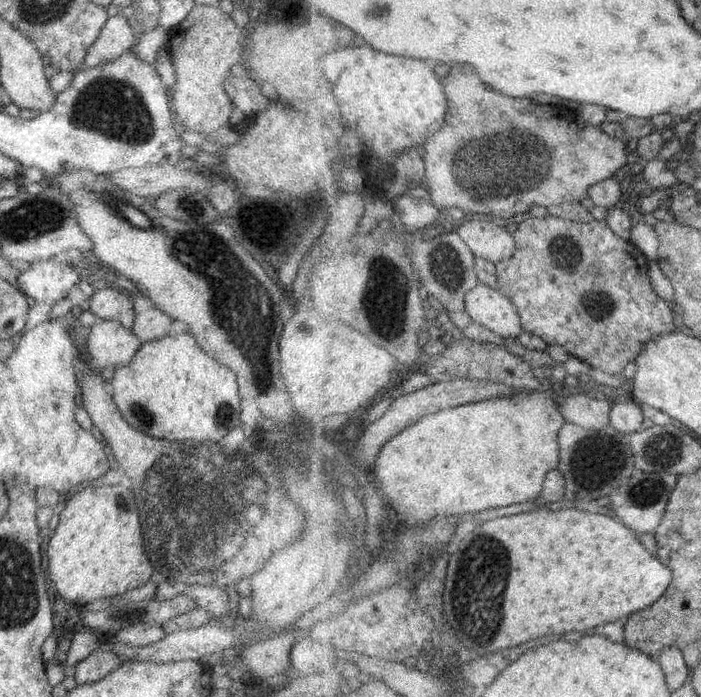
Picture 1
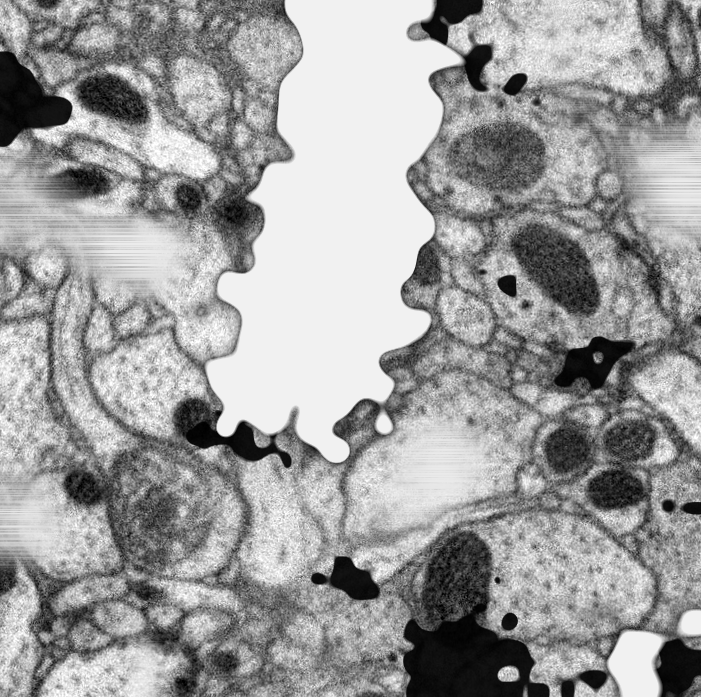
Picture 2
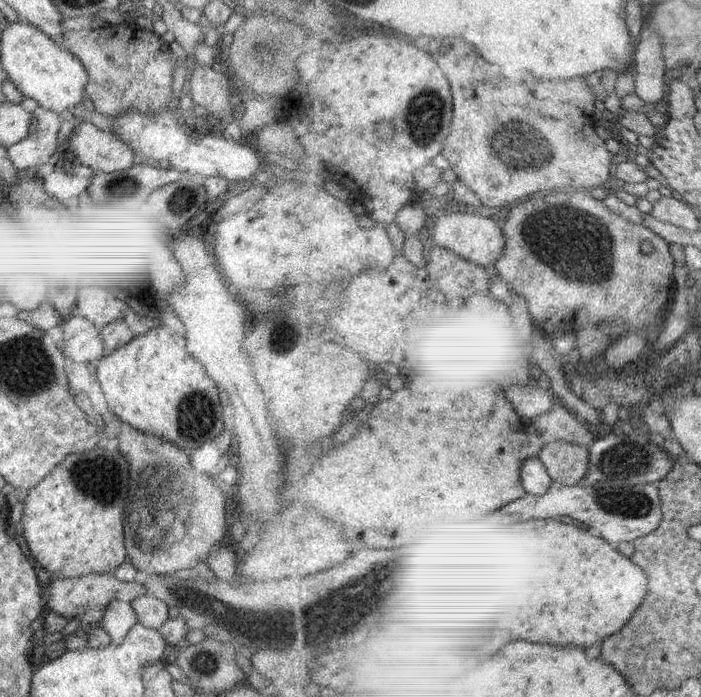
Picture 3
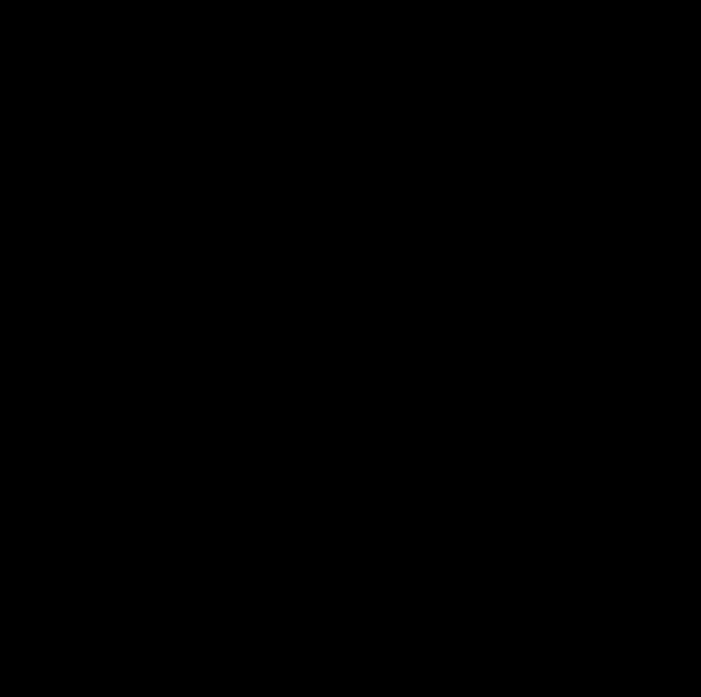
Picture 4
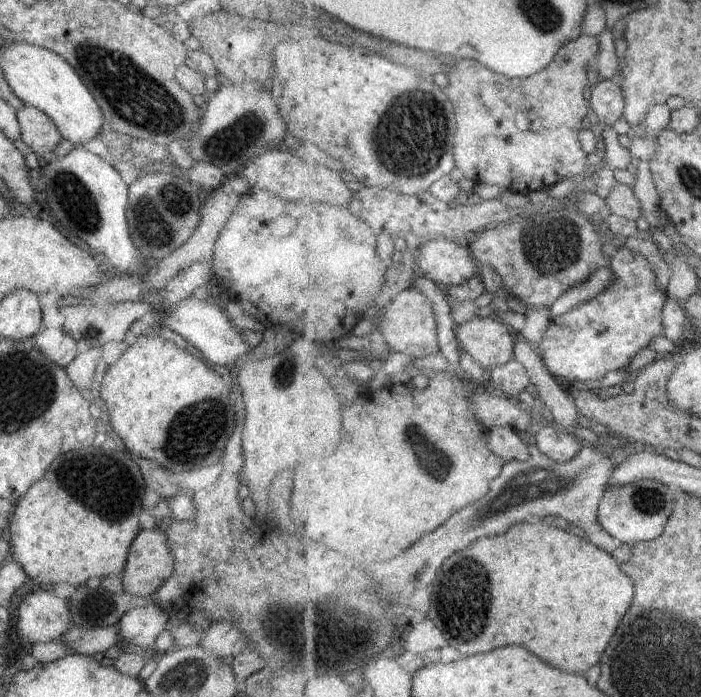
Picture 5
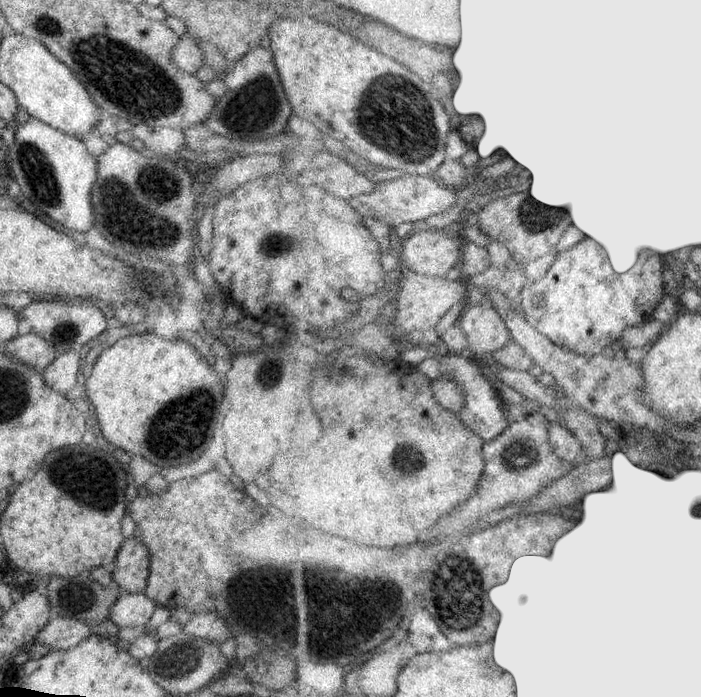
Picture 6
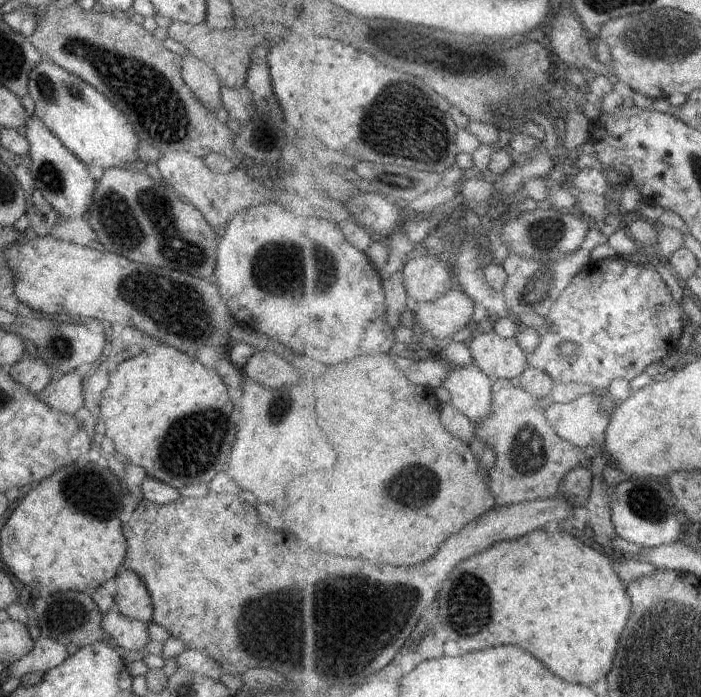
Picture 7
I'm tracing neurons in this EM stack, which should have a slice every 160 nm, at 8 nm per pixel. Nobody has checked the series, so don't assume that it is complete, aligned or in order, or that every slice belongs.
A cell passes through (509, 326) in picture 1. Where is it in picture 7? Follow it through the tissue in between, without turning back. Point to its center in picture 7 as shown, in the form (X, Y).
(501, 358)

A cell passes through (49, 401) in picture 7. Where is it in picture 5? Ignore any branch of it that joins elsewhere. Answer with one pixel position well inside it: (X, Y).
(80, 371)

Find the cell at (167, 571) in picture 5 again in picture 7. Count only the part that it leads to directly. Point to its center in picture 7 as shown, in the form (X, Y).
(132, 598)

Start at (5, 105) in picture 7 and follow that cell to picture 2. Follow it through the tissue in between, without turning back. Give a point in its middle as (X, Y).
(90, 153)

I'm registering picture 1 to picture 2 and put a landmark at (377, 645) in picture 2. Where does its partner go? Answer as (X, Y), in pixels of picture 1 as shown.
(399, 657)

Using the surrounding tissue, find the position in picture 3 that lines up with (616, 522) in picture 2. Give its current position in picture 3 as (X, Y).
(617, 529)

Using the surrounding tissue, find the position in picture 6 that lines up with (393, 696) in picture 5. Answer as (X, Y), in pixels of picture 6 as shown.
(385, 684)

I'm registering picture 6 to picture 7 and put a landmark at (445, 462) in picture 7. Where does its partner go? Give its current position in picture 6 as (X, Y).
(428, 447)

